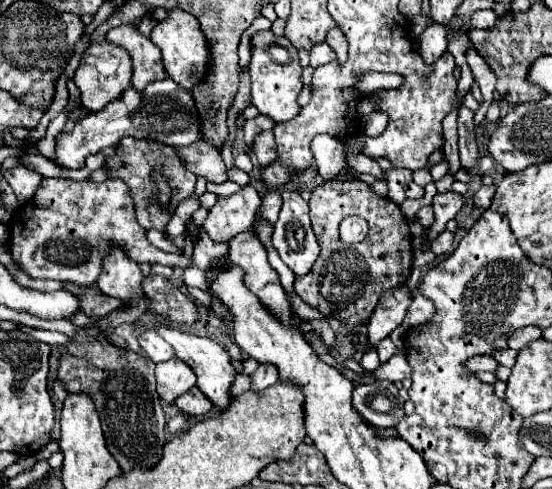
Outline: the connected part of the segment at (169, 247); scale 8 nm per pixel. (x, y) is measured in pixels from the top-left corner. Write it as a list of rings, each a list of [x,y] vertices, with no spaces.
[[[147,231],[147,237],[149,237],[149,241],[155,245],[155,247],[159,247],[161,251],[167,251],[167,253],[177,253],[177,255],[181,255],[183,253],[183,249],[179,249],[177,245],[173,245],[171,243],[171,239],[165,235],[165,233],[161,233],[161,231]]]

